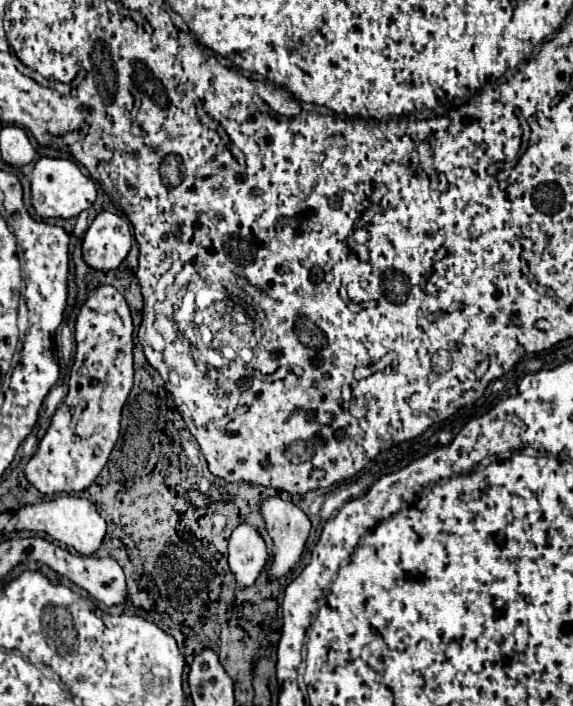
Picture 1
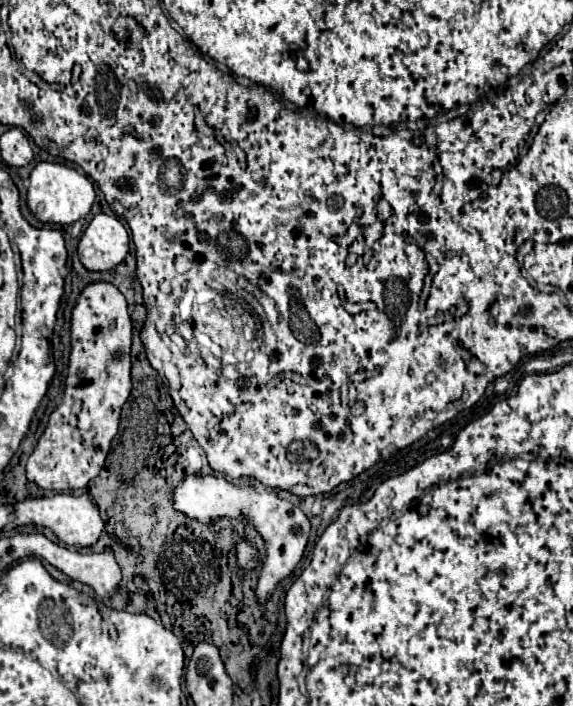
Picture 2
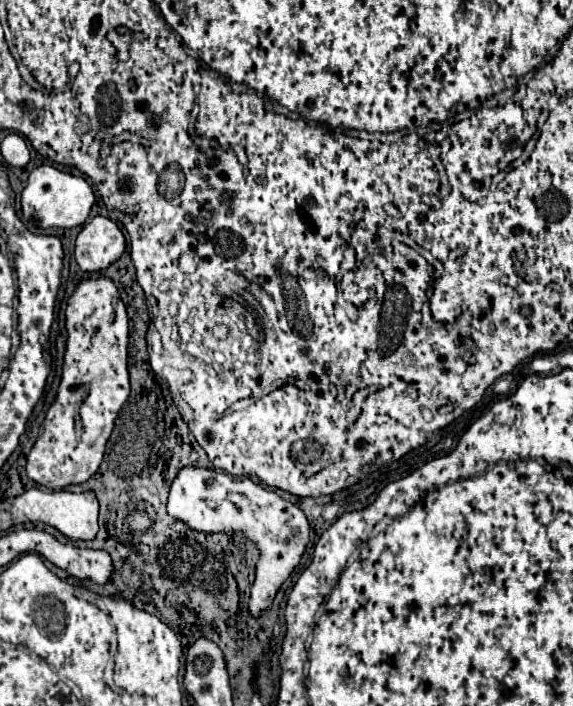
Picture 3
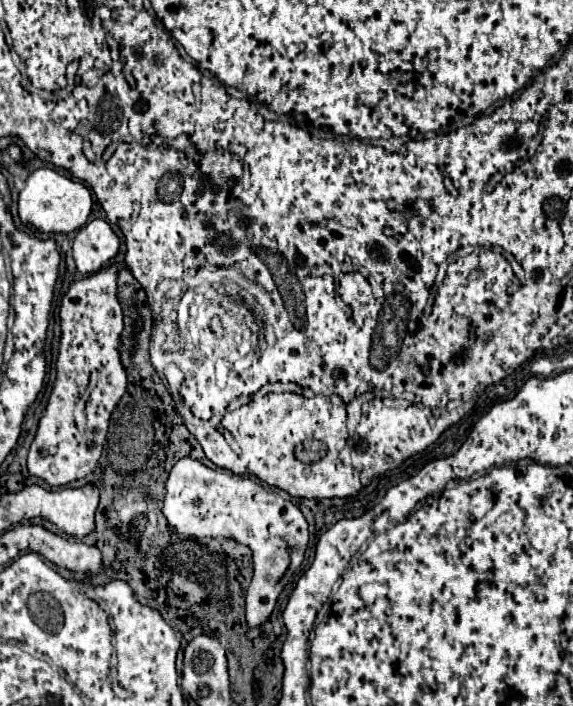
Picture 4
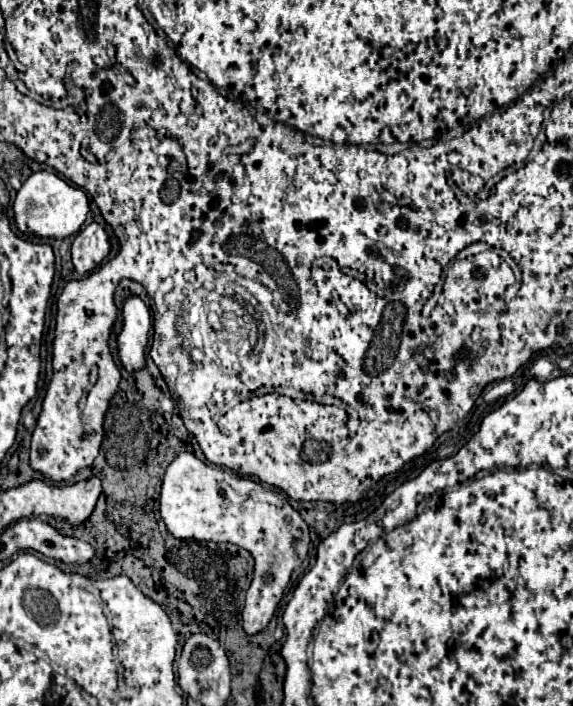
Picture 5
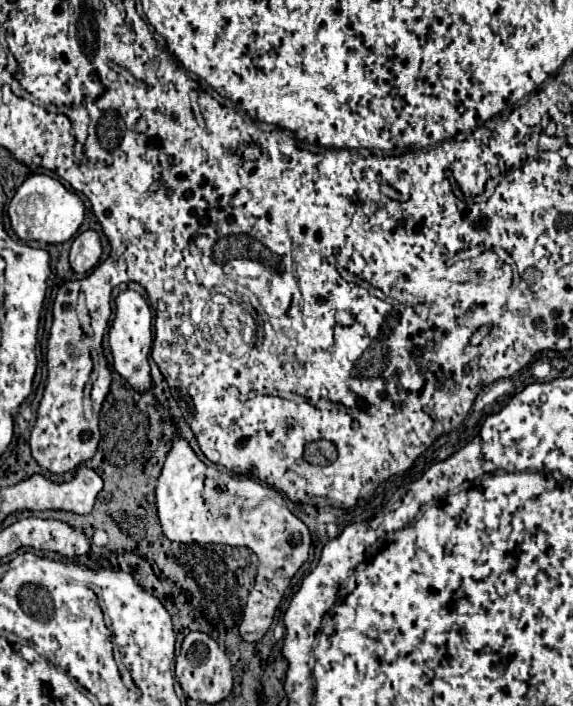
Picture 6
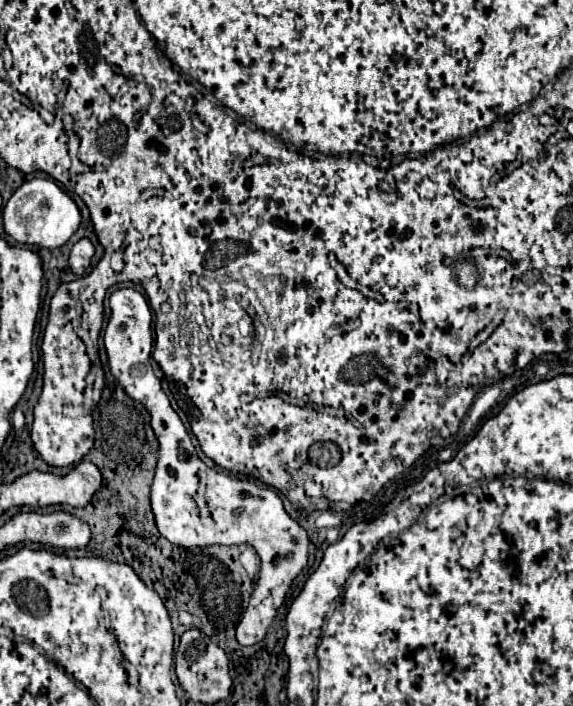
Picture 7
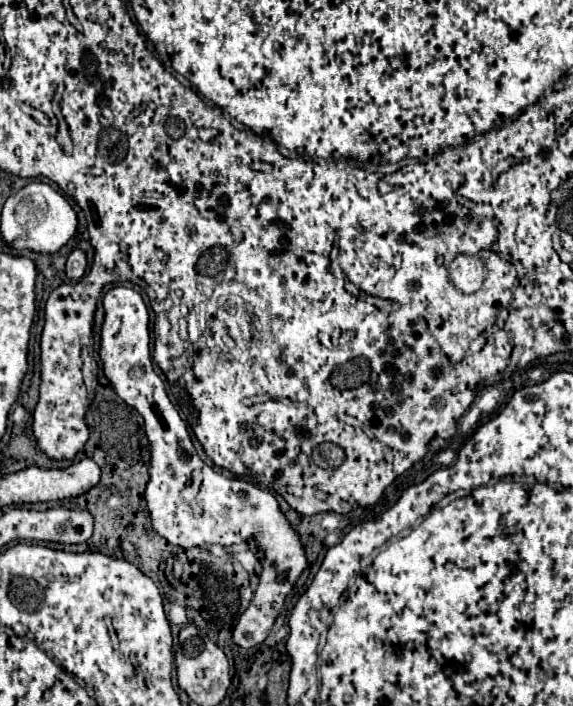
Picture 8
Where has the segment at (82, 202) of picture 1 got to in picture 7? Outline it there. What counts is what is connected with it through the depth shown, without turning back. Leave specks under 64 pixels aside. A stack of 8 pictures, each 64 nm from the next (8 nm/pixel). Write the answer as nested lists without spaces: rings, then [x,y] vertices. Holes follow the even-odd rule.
[[[50,178],[26,180],[8,200],[2,212],[4,230],[20,244],[36,244],[44,248],[60,248],[80,226],[80,208],[76,202]]]

